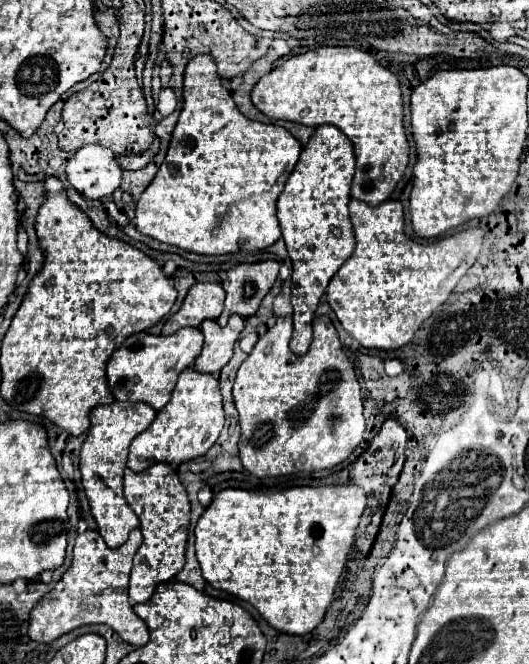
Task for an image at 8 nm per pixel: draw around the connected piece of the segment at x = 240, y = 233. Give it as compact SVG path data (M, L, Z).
M197 55L185 67L185 79L183 79L183 109L181 109L179 121L177 121L177 125L173 129L173 137L171 137L171 145L169 145L165 163L159 167L155 179L143 191L143 195L141 195L139 203L137 203L137 209L135 209L135 227L137 227L139 233L149 235L149 237L153 237L153 239L157 239L161 243L169 243L169 245L181 247L185 251L201 253L201 255L223 255L223 253L265 249L265 247L273 245L281 237L279 221L277 221L277 215L275 215L275 201L281 195L287 177L291 175L291 171L293 171L293 167L295 167L295 163L299 159L299 153L301 153L301 145L299 145L299 141L287 129L283 129L279 125L265 125L265 123L247 119L235 107L235 101L233 101L231 93L221 85L221 79L219 79L217 69L215 69L215 63L213 63L213 57L209 57L209 55Z

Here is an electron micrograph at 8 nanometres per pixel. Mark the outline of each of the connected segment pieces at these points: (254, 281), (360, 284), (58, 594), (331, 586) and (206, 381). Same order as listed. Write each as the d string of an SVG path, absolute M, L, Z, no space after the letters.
M261 261L261 263L241 263L227 271L227 279L223 281L223 289L227 293L225 309L217 323L221 327L227 325L229 315L237 313L241 317L251 317L261 305L261 299L269 293L275 279L279 277L277 261Z
M351 199L349 213L357 247L329 281L327 303L345 331L363 347L395 351L407 345L421 323L447 301L457 281L473 265L481 249L483 231L467 229L421 245L405 235L399 201L383 201L371 207Z
M133 529L129 539L117 549L109 549L97 531L85 531L77 535L71 567L63 573L61 581L41 597L41 601L31 611L29 637L33 641L51 643L81 625L105 623L133 647L145 645L149 641L149 629L133 613L127 597L131 559L141 543L143 535L139 529Z
M330 485L330 486L295 486L272 492L262 491L245 491L245 489L223 489L219 491L211 505L205 509L205 513L199 517L197 527L195 527L195 551L197 551L197 561L201 565L203 577L205 581L209 581L215 589L223 589L247 603L251 603L261 617L277 631L289 633L289 635L307 635L311 633L325 617L331 601L333 601L333 593L337 587L337 581L345 569L345 561L353 549L353 541L355 541L355 529L359 525L359 519L365 511L365 503L367 503L367 495L365 491L361 491L361 487L357 485Z
M185 369L179 375L179 381L171 393L171 401L157 413L155 421L139 433L129 449L127 467L133 471L145 471L153 463L179 465L183 461L205 455L213 441L217 441L225 425L225 413L219 393L219 381L209 373L199 373L195 369Z

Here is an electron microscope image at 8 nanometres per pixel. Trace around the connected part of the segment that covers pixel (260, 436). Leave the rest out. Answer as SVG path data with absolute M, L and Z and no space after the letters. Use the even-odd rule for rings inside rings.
M327 315L317 317L312 328L313 340L309 353L297 357L289 349L289 339L293 331L291 317L277 319L277 323L267 329L263 337L259 337L251 355L237 371L237 379L233 385L233 401L239 411L241 423L239 453L243 467L255 477L279 477L299 471L331 469L343 463L363 439L365 417L361 387L351 361L343 353L337 329Z

